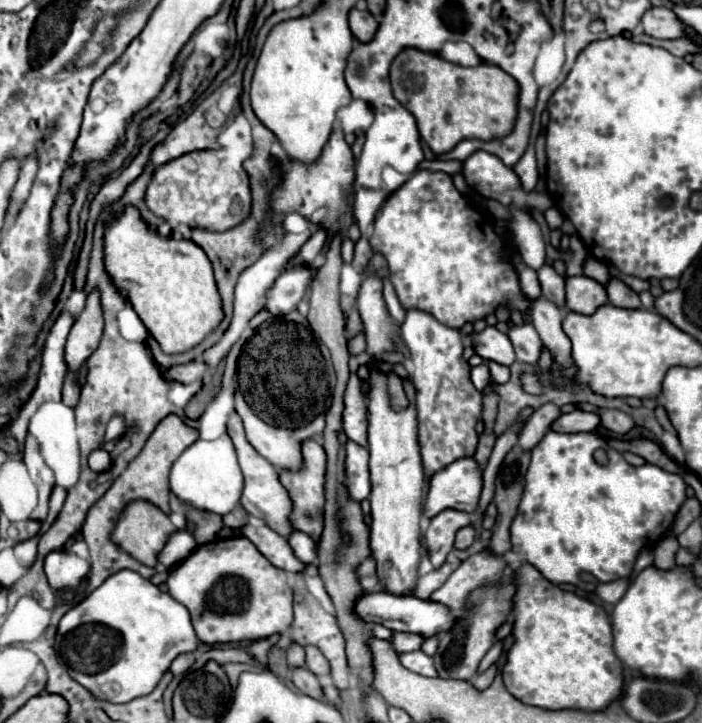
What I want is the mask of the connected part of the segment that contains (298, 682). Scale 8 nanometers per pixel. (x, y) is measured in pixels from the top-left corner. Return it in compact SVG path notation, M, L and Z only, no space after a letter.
M303 667L293 669L291 681L293 681L293 685L295 685L301 693L305 693L305 695L309 695L309 697L313 697L313 699L323 699L323 691L321 691L319 679L317 679L309 669L303 669Z

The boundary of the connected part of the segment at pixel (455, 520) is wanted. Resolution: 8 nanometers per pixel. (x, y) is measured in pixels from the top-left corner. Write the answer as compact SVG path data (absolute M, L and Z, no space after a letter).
M445 509L429 521L429 527L425 531L425 543L429 551L429 561L433 563L435 569L445 563L443 559L453 549L455 533L461 527L467 527L469 523L471 523L469 513L457 511L457 509Z

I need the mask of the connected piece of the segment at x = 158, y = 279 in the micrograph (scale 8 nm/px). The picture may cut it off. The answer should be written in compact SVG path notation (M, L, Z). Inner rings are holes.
M125 209L125 213L117 221L109 223L105 231L105 267L115 285L127 293L133 309L137 311L149 333L169 355L193 349L223 321L221 295L213 277L211 261L205 257L205 251L193 241L163 239L157 233L151 233L137 209Z

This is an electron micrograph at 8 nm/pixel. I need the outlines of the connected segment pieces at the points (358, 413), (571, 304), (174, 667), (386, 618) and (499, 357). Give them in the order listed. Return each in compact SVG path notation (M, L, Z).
M353 373L345 393L343 429L347 437L363 447L367 447L367 419L365 419L365 399L359 387L359 377Z
M585 275L567 279L567 307L571 311L581 315L593 315L605 303L609 303L605 285Z
M183 653L183 655L179 655L179 657L171 663L171 673L173 673L173 675L181 675L181 673L185 673L193 663L195 663L195 655L193 655L193 653Z
M365 593L355 603L355 613L367 621L367 623L381 623L391 631L409 631L409 633L421 633L421 637L431 637L439 631L451 629L453 615L447 607L433 603L433 601L421 601L413 595L393 595L393 593Z
M487 327L483 333L471 335L471 341L475 351L487 361L495 361L507 367L515 361L515 351L509 337L497 327Z

